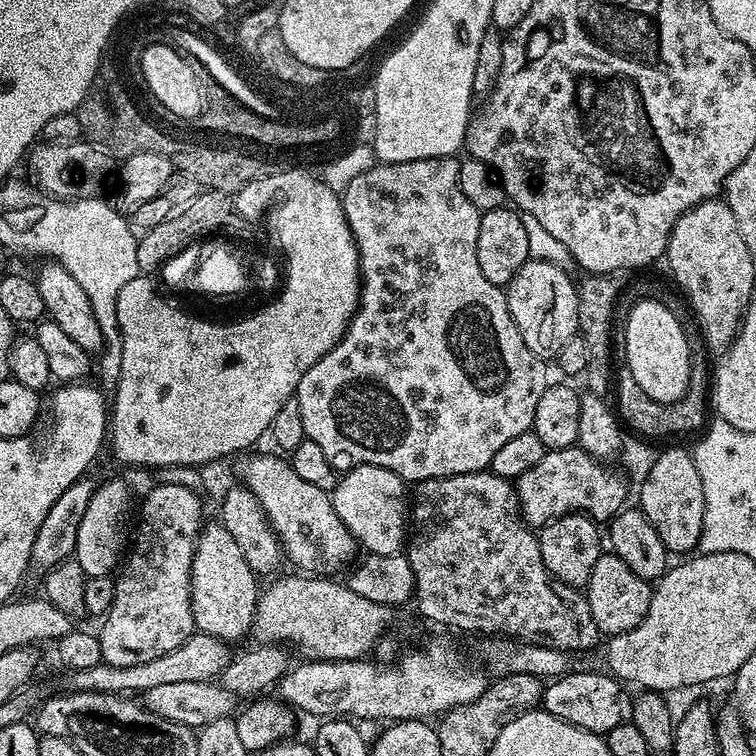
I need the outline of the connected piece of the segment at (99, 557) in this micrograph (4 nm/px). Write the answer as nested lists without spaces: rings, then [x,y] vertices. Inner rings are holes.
[[[114,478],[93,489],[90,503],[79,522],[74,553],[85,577],[109,576],[119,567],[132,532],[131,510],[133,513],[134,500],[132,504],[130,488],[124,481]]]

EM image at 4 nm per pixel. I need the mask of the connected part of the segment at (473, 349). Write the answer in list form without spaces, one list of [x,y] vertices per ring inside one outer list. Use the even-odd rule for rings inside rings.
[[[456,156],[418,158],[414,162],[398,162],[397,164],[382,164],[377,162],[373,168],[366,170],[366,174],[358,174],[358,178],[354,178],[354,182],[350,182],[350,186],[346,186],[344,192],[344,213],[346,214],[346,222],[352,231],[356,249],[360,251],[360,275],[362,277],[360,305],[357,306],[356,313],[352,316],[352,321],[349,322],[348,328],[344,331],[344,337],[321,360],[314,362],[314,366],[310,366],[310,370],[306,370],[306,374],[302,374],[302,382],[298,382],[294,397],[298,402],[298,410],[302,410],[302,426],[304,427],[305,437],[318,442],[318,447],[325,452],[326,459],[330,462],[330,466],[336,468],[337,473],[344,474],[351,468],[369,464],[370,466],[385,467],[386,470],[393,471],[394,474],[400,476],[405,482],[419,482],[421,480],[442,478],[443,476],[453,476],[454,474],[483,472],[491,465],[495,452],[505,442],[510,442],[510,438],[515,438],[516,435],[531,429],[534,422],[534,410],[538,410],[538,401],[541,400],[544,391],[548,389],[550,377],[548,377],[548,368],[544,365],[547,363],[541,357],[535,356],[530,350],[530,346],[526,346],[526,342],[522,342],[522,334],[518,334],[518,326],[514,326],[514,318],[510,318],[508,297],[505,289],[499,284],[490,282],[490,278],[486,278],[486,274],[482,274],[482,270],[478,267],[476,243],[478,242],[478,226],[480,225],[482,213],[479,208],[474,206],[474,202],[470,202],[470,198],[466,198],[466,194],[462,190],[462,186],[460,185],[460,165],[461,161]]]

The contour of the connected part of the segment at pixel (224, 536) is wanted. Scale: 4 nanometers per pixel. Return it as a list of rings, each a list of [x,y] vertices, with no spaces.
[[[219,522],[205,523],[196,538],[192,563],[192,613],[196,632],[233,642],[251,629],[258,599],[258,577],[250,570],[238,542]]]

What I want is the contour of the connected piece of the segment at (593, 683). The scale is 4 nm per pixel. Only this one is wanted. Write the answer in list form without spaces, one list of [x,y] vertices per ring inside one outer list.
[[[573,670],[567,676],[553,679],[542,692],[543,711],[556,720],[563,720],[565,725],[581,728],[589,734],[607,734],[614,726],[629,723],[633,701],[633,697],[628,696],[629,689],[611,674],[588,671]]]

